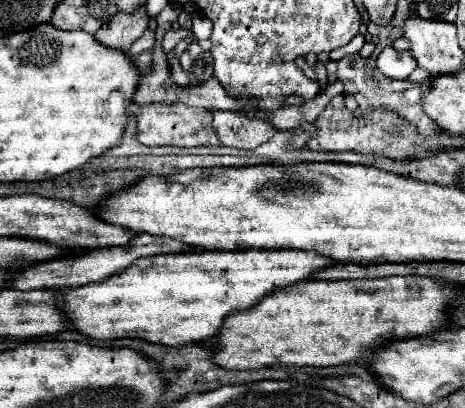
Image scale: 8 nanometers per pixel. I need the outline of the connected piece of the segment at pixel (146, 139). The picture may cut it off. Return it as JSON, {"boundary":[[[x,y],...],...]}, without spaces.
{"boundary":[[[145,105],[139,109],[137,135],[143,145],[177,145],[177,147],[197,147],[197,145],[219,145],[211,129],[211,113],[199,107],[187,105]]]}

